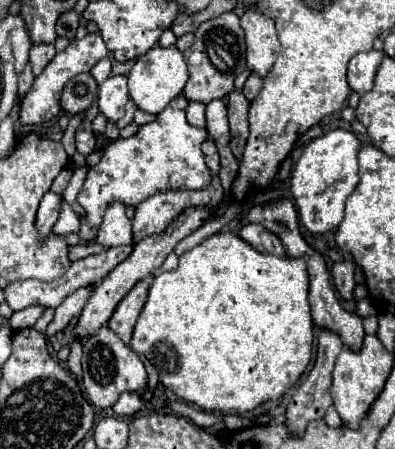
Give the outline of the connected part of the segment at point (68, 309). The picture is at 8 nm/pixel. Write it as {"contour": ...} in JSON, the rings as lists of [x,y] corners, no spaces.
{"contour":[[[82,287],[82,289],[74,291],[72,295],[68,295],[68,297],[56,307],[54,321],[48,325],[46,335],[52,337],[52,335],[56,335],[58,331],[64,331],[64,329],[72,323],[72,319],[76,319],[76,317],[82,313],[84,305],[88,303],[90,293],[92,293],[92,287]]]}

